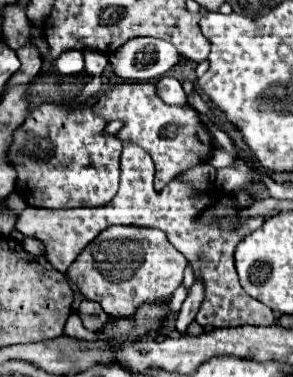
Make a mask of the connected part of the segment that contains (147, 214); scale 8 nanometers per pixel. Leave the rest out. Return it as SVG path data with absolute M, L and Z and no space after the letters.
M134 142L124 144L122 158L120 158L120 170L122 170L122 174L120 174L120 188L118 188L118 194L114 196L114 200L108 206L102 206L102 208L70 208L70 210L46 210L46 208L30 208L28 206L26 210L20 212L18 222L16 222L16 230L20 230L24 236L36 236L38 240L42 240L46 244L46 258L52 262L54 268L66 272L68 266L76 260L76 256L86 248L86 244L90 244L108 226L130 224L130 226L158 228L158 230L166 232L170 244L174 244L174 248L186 256L188 264L194 270L196 280L200 280L204 284L204 300L202 300L202 306L200 306L200 310L196 314L196 322L200 326L212 326L212 328L236 328L236 326L246 326L246 324L252 324L252 326L274 326L274 322L276 322L274 312L268 306L262 306L258 300L250 298L242 290L242 286L238 282L236 268L234 268L234 248L238 246L238 242L242 238L246 238L250 232L258 230L264 224L264 216L240 216L240 212L250 208L256 200L244 188L240 188L240 190L228 194L232 198L232 202L234 202L234 208L236 208L234 214L222 216L222 218L214 218L210 224L202 224L200 222L202 212L218 206L220 196L224 196L220 192L220 188L214 186L210 190L198 190L198 188L190 186L188 182L184 182L180 178L174 178L166 188L162 189L162 192L156 192L154 186L152 186L152 182L154 182L152 158L150 158L150 154L146 154L146 150L142 150Z

